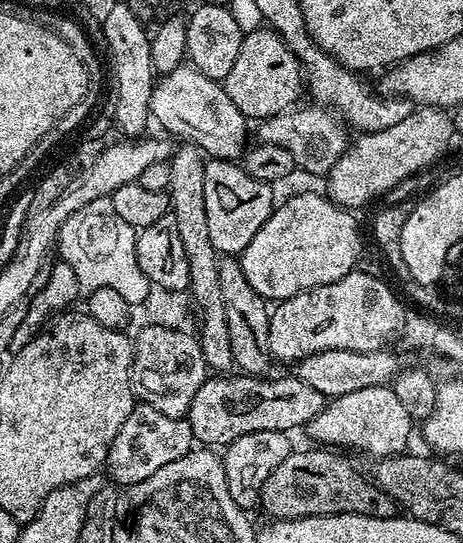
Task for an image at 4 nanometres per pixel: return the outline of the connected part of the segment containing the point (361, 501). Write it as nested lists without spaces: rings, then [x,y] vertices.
[[[322,446],[311,447],[311,452],[298,452],[298,450],[291,451],[288,458],[284,458],[284,462],[280,462],[280,466],[276,466],[276,470],[272,470],[271,476],[268,477],[268,482],[264,482],[264,490],[260,494],[258,499],[261,511],[267,512],[267,517],[275,520],[291,520],[292,518],[304,518],[305,516],[331,516],[332,514],[364,514],[365,516],[392,516],[395,515],[396,505],[377,484],[374,483],[373,479],[369,475],[366,476],[353,464],[350,460],[345,460],[343,453],[338,450],[327,450]]]

